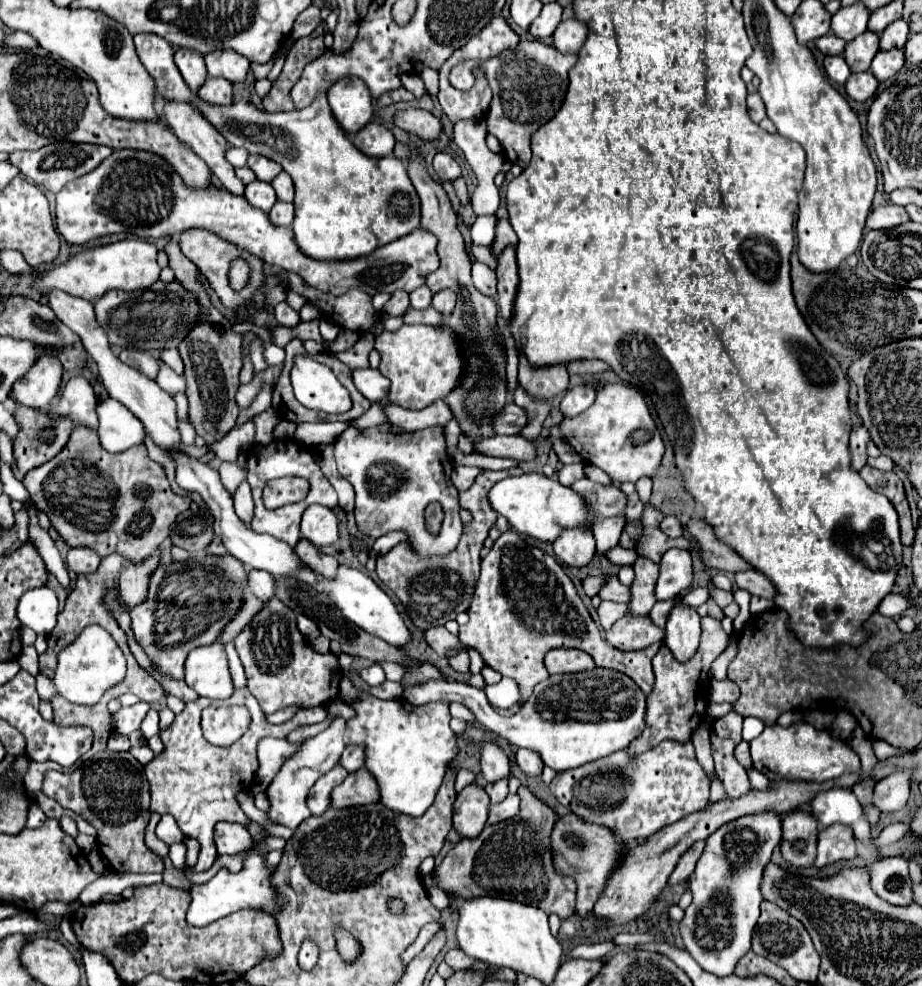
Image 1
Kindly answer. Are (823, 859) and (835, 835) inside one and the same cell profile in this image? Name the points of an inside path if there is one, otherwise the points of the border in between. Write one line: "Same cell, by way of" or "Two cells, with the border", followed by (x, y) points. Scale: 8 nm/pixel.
Same cell, by way of (823, 854)

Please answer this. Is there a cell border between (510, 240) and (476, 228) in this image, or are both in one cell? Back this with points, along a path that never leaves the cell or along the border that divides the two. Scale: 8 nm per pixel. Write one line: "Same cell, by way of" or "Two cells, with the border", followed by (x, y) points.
Two cells, with the border (491, 245), (493, 244), (495, 234), (494, 226), (496, 223), (496, 219)

